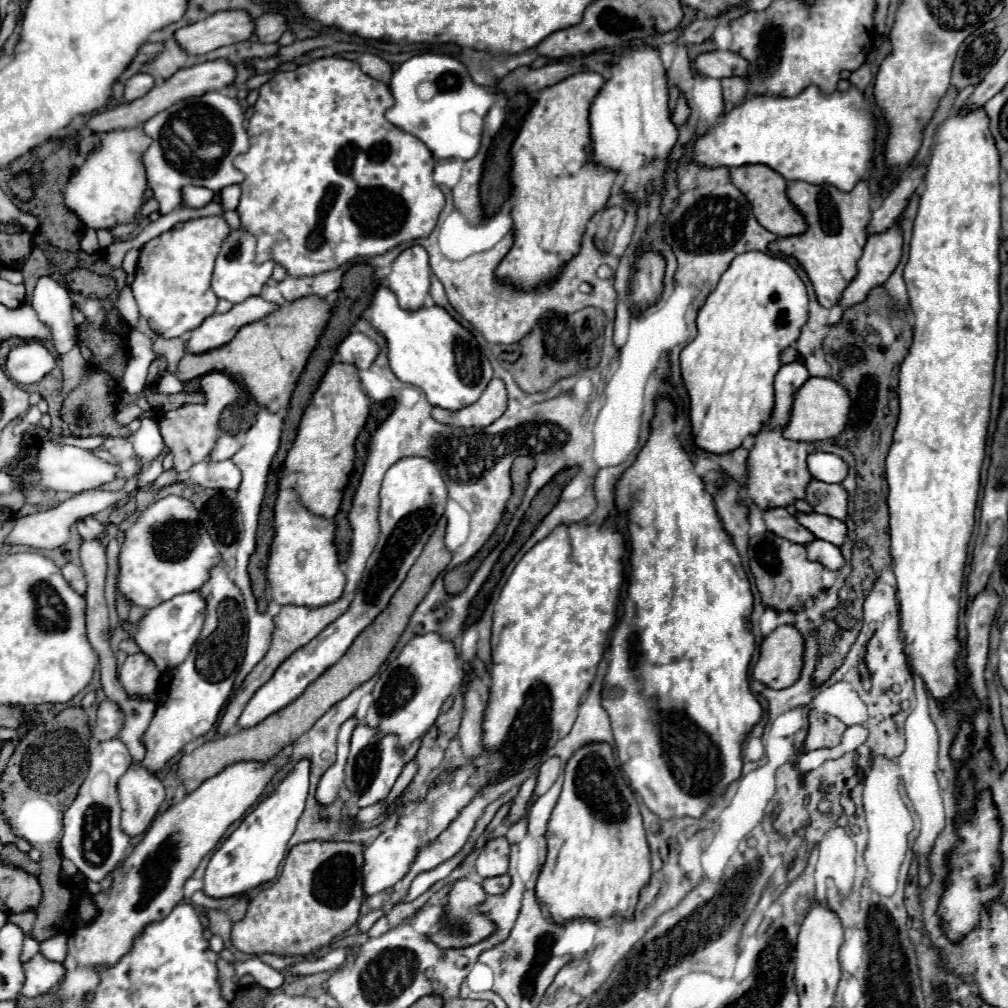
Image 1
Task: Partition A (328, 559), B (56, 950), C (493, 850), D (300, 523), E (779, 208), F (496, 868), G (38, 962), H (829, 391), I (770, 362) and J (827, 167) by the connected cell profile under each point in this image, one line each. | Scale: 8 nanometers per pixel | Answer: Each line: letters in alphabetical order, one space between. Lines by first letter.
A D
B
C F
E
G
H
I
J

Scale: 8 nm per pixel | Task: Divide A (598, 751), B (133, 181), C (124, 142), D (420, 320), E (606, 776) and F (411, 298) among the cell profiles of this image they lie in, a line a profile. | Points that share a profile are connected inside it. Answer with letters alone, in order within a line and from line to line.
A E
B C
D
F

